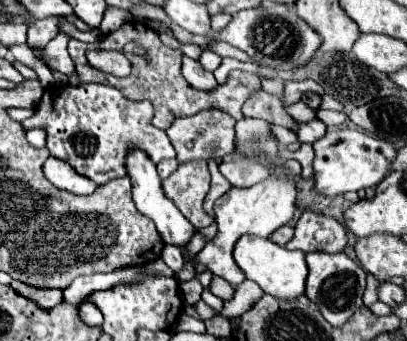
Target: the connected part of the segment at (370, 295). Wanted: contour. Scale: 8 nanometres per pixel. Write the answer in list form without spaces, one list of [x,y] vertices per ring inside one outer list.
[[[368,274],[368,286],[366,286],[366,292],[364,292],[364,304],[366,306],[370,306],[370,304],[374,304],[378,300],[376,284],[378,284],[378,280],[372,274]]]

